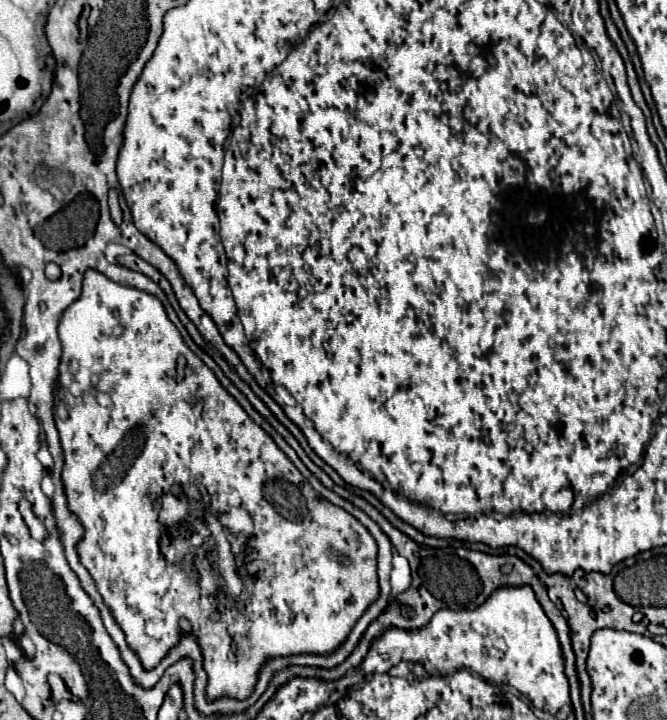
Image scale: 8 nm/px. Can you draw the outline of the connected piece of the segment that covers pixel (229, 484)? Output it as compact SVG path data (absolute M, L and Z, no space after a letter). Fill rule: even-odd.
M87 270L87 272L85 272L85 278L83 278L83 292L81 292L81 296L79 296L79 298L77 298L77 300L75 300L75 302L73 302L73 304L71 304L71 306L69 306L69 308L65 308L65 312L63 312L63 316L61 316L61 320L59 320L59 338L61 338L61 346L63 346L63 354L61 354L61 364L59 364L59 380L61 380L61 384L59 384L59 388L57 388L57 398L59 398L59 400L55 400L55 402L53 402L53 416L55 416L55 426L57 426L57 432L59 432L59 440L61 440L61 448L63 448L63 458L65 458L65 464L63 464L63 472L61 472L61 480L63 480L63 488L65 488L65 496L67 496L67 508L69 508L69 510L71 510L71 512L73 512L73 514L75 514L75 516L77 516L77 518L79 518L79 520L81 520L81 526L83 526L83 530L85 530L85 532L83 532L83 538L81 538L81 540L79 540L79 542L77 542L77 546L75 546L75 548L77 548L77 554L79 554L79 558L81 558L81 564L83 564L83 566L85 566L85 568L87 568L87 570L89 570L89 572L91 572L91 576L93 576L93 580L95 580L95 586L97 586L97 590L99 590L99 594L101 594L101 596L103 596L103 602L105 602L105 604L107 604L107 606L109 606L109 610L111 610L111 614L113 614L113 618L115 618L115 622L117 622L117 624L119 624L119 626L121 626L121 630L123 630L123 632L125 632L125 640L127 640L127 644L129 644L129 648L131 648L131 650L133 650L133 652L135 652L135 654L137 654L137 658L139 658L139 660L141 660L141 664L143 664L143 668L145 668L145 670L151 670L151 668L155 668L155 666L157 666L157 664L159 664L159 662L161 662L161 660L163 660L163 658L165 658L165 656L167 656L167 654L169 654L169 652L171 652L171 648L175 648L175 646L177 646L177 644L179 644L179 640L181 640L181 638L183 638L183 632L185 632L185 630L183 630L183 626L181 626L181 620L185 620L185 622L187 622L187 626L189 626L189 632L191 632L191 634L193 634L193 636L195 636L195 638L197 638L197 644L199 644L199 648L201 648L201 654L203 654L203 670L205 670L205 672L207 672L207 678L209 678L209 680L207 680L207 688L205 688L205 696L207 696L207 700L209 700L209 702L215 702L215 700L219 700L219 698L221 698L221 696L223 696L223 698L225 698L225 696L231 696L231 698L235 698L235 700L247 700L247 698L249 698L249 696L251 696L251 694L253 694L253 688L255 688L255 684L257 684L257 674L259 674L259 670L261 670L261 667L262 667L262 666L263 666L263 665L264 665L264 664L265 664L265 663L266 663L266 661L268 661L268 660L269 660L269 659L271 659L271 660L273 660L273 658L283 658L283 656L293 656L293 654L317 654L317 656L327 656L327 654L329 654L329 652L333 652L333 648L339 648L339 646L341 646L341 644L343 644L343 642L345 642L345 636L349 636L349 632L351 632L351 630L353 630L353 624L355 624L355 622L357 622L357 620L359 620L359 618L361 618L361 616L363 616L363 614L365 614L365 608L369 608L369 604L373 604L373 602L375 602L375 600L377 600L377 596L379 596L379 576L377 576L377 542L375 542L375 540L373 540L373 536L369 536L369 532L367 532L367 528L365 528L365 526L363 526L363 524L361 524L361 522L359 522L359 520L357 520L357 518L353 518L353 516L351 516L351 514L349 514L349 512L345 512L345 510L343 510L343 508L339 508L339 506L335 506L335 504L329 504L329 502L327 502L327 500L323 500L323 498L321 498L321 496L317 496L317 494L315 494L315 492L313 492L313 488L311 488L311 486L309 486L309 482L307 482L307 480L305 480L305 478L303 478L303 476L301 476L301 472L299 472L299 470L297 470L297 468L295 468L295 466L293 466L293 462L291 462L291 460L289 460L289 458L287 458L287 456L285 456L285 454L283 454L283 452L281 452L281 450L279 450L279 448L277 448L277 444L275 444L275 442L273 442L273 438L271 438L271 436L269 436L269 434L267 434L267 432L265 432L265 430L263 430L263 428L261 428L261 426L257 426L257 424L255 424L255 422L253 422L253 420L251 420L251 418L249 418L249 416L247 416L247 412L245 412L245 410L243 410L243 408L241 408L241 406L239 406L239 404L237 404L237 400L235 400L235 398L233 398L233 396L231 396L231 394L229 394L229 392L227 392L227 390L225 390L225 388L223 388L223 386L221 386L221 384L219 384L219 380L217 380L217 378L215 378L215 374L213 374L213 370L209 370L209 368L207 368L207 366L205 366L205 364L203 364L203 362L201 362L201 360L199 360L199 358L197 358L197 356L195 356L195 354L193 354L193 352L191 352L191 350L189 350L189 348L187 348L187 346L185 346L185 342L183 342L183 338L181 338L181 334L179 334L179 330L177 330L177 328L175 328L175 326L173 326L173 322L171 322L171 320L169 320L169 318L167 318L167 314L165 314L165 308L163 308L163 304L161 304L161 302L159 302L159 300L157 300L157 298L155 298L155 296L153 296L153 294L147 294L147 292L143 292L143 290L137 290L137 288L131 288L131 286L123 286L123 284L117 284L117 282L113 282L113 280L109 280L109 278L107 278L107 276L105 276L105 274L101 274L101 272L97 272L97 270ZM97 380L99 380L99 386L95 386L95 388L99 388L99 390L101 390L101 392L109 392L109 394L111 394L111 406L107 406L107 408L105 408L105 406L99 406L99 404L97 404L97 402L95 402L95 400L93 400L93 398L91 398L91 394L89 394L89 390L91 390L91 388L93 388L93 382L97 382ZM173 484L181 484L181 486L183 486L183 492L185 492L185 494L187 494L187 496L189 496L189 498L199 498L199 490L207 490L207 492L209 492L209 494L213 494L213 498L215 498L215 502L217 502L217 506L219 506L219 508L223 508L223 510L227 510L227 508L229 508L229 506L241 506L241 508L245 508L245 510L249 510L249 512L251 512L251 516L253 516L253 520L255 520L255 528L257 528L257 532L259 532L259 534L257 534L257 536L255 536L255 538L252 538L252 539L250 539L250 540L249 540L249 541L248 541L248 543L247 543L247 545L241 545L241 544L240 544L240 543L239 543L239 541L238 541L238 537L233 537L233 536L232 536L232 539L231 539L231 540L230 540L230 542L231 542L231 544L229 544L229 540L227 540L227 536L225 536L225 534L224 534L224 533L223 533L223 530L222 530L222 526L221 526L221 524L220 524L220 522L219 522L219 520L218 520L218 519L217 519L217 517L216 517L216 516L214 516L214 515L213 515L213 514L212 514L212 513L211 513L211 512L210 512L210 510L208 510L208 507L207 507L207 505L206 505L206 503L205 503L205 502L203 502L203 501L200 501L200 502L197 502L197 501L194 501L194 500L189 500L189 501L188 501L188 505L189 505L189 510L190 510L190 512L191 512L191 513L192 513L192 514L193 514L193 515L194 515L194 517L195 517L195 518L197 518L197 519L198 519L198 520L200 520L200 521L201 521L201 522L202 522L202 523L203 523L203 524L205 524L205 525L206 525L206 527L207 527L207 528L209 528L209 532L211 532L211 534L209 534L209 538L204 538L204 537L203 537L203 536L202 536L202 535L201 535L201 534L200 534L200 532L198 532L198 530L197 530L197 529L196 529L196 528L194 528L194 529L193 529L193 530L192 530L192 531L191 531L191 534L190 534L190 536L188 536L188 537L186 537L186 536L184 536L184 535L182 535L182 534L181 534L181 533L180 533L180 532L178 532L178 531L177 531L177 530L176 530L176 528L174 528L174 527L175 527L175 525L177 525L177 524L178 524L178 523L179 523L179 522L180 522L180 520L181 520L181 519L182 519L182 518L183 518L183 514L186 514L186 513L185 513L185 512L183 512L183 508L184 508L184 507L185 507L185 511L187 511L187 507L186 507L186 506L185 506L185 503L184 503L184 501L183 501L183 500L179 500L179 499L177 499L177 497L175 497L175 496L174 496L174 495L172 495L172 494L177 494L177 492L179 492L179 488L173 488ZM159 496L161 496L161 503L162 503L162 507L161 507L161 508L160 508L160 510L159 510L159 512L158 512L158 519L159 519L159 521L160 521L160 523L161 523L161 524L162 524L162 525L163 525L163 527L164 527L164 528L165 528L165 529L166 529L166 530L168 530L168 531L167 531L167 532L168 532L168 533L169 533L169 535L170 535L170 536L172 536L172 537L171 537L171 543L170 543L170 544L169 544L169 545L166 545L166 546L164 546L164 545L160 545L160 552L161 552L161 554L159 554L159 538L161 538L161 536L165 536L165 532L163 532L163 528L161 528L161 524L159 524L159 522L157 522L157 508L159 508L159 506L157 506L157 502L155 502L155 498L159 498ZM183 557L184 557L184 560L186 560L186 561L187 561L187 562L191 562L191 564L193 564L193 562L195 562L195 565L196 565L196 568L197 568L197 570L198 570L198 572L199 572L199 574L200 574L200 576L201 576L201 578L202 578L202 579L201 579L201 580L200 580L200 582L199 582L199 580L197 580L197 572L195 572L195 570L193 570L193 568L191 568L191 564L187 564L187 562L181 562L181 564L177 564L177 563L178 563L178 562L179 562L179 561L181 561L181 559L182 559L182 558L183 558ZM238 557L241 557L241 558L242 558L242 559L243 559L243 561L244 561L244 562L243 562L243 563L242 563L242 565L241 565L241 569L244 569L244 570L242 570L242 573L243 573L243 576L244 576L244 577L245 577L245 578L251 578L251 579L253 579L253 581L254 581L254 584L255 584L255 588L253 588L253 592L251 592L251 604L249 604L249 606L245 606L245 608L239 608L239 606L235 606L235 604L231 604L231 602L227 602L227 606L221 606L221 608L219 608L219 610L217 610L217 606L215 606L215 604L213 604L213 602L211 602L211 600L209 600L209 598L203 598L203 596L201 596L201 595L204 595L204 596L214 596L214 598L215 598L215 596L216 596L216 595L212 595L212 594L216 594L216 593L217 593L217 591L219 591L219 590L217 590L217 589L218 589L218 588L219 588L219 587L223 587L223 586L224 586L224 588L225 588L225 596L227 596L227 598L231 598L231 600L234 600L234 601L237 601L237 600L239 600L239 595L240 595L240 594L241 594L241 593L242 593L242 592L243 592L243 590L244 590L244 588L245 588L245 586L243 586L243 582L245 582L245 580L240 580L240 574L238 574L238 573L236 573L236 572L237 572L237 570L238 570L238 569L239 569L239 568L238 568L238 566L237 566L237 561L238 561ZM231 638L235 638L235 642L237 642L237 652L239 652L239 654L237 654L237 656L233 656L233 652L234 652L234 653L235 653L235 652L236 652L236 646L235 646L235 645L233 645L233 646L232 646L232 647L231 647L231 650L232 650L232 652L231 652L231 650L229 650L229 646L231 646Z

